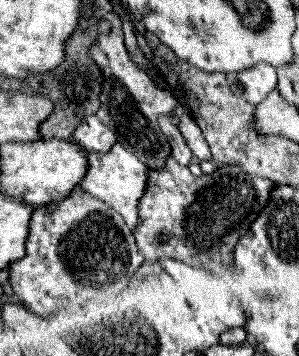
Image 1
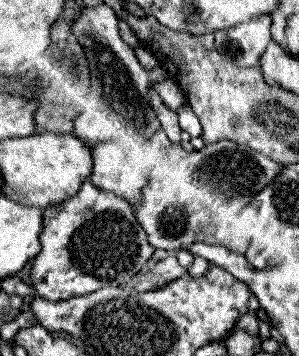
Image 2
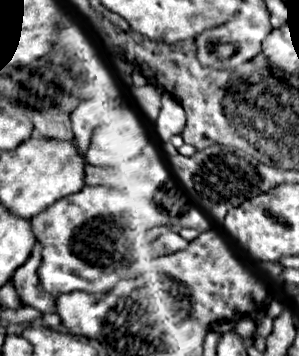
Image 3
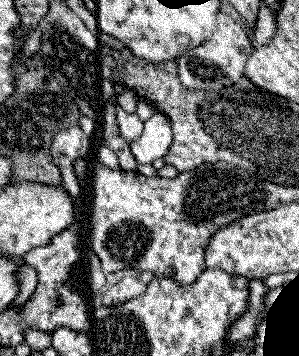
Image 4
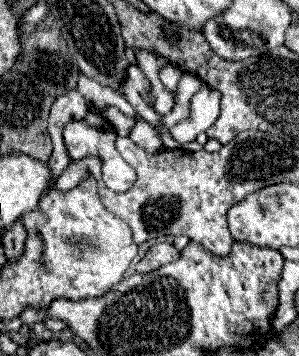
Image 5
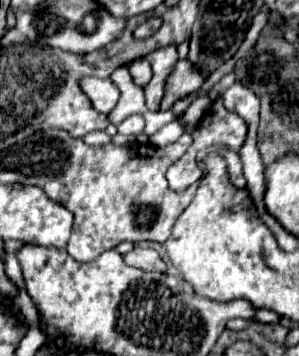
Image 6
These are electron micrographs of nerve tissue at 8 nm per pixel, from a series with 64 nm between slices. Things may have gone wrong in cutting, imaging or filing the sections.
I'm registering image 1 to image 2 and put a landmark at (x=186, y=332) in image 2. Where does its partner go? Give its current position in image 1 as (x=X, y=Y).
(x=174, y=341)

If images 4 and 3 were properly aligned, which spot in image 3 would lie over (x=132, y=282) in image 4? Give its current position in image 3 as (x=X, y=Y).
(x=172, y=236)

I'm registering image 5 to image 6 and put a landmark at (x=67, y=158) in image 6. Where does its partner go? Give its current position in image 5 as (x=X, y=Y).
(x=236, y=160)

